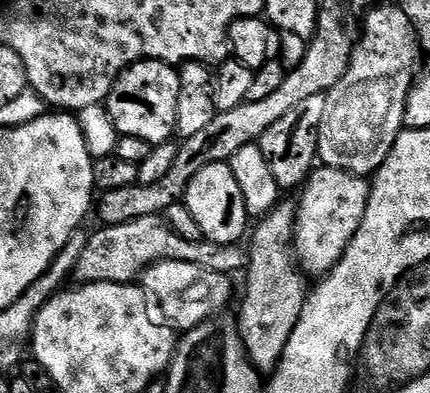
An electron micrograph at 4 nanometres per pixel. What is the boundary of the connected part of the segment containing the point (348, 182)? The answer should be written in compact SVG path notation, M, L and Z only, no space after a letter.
M319 166L311 173L301 189L303 197L297 200L293 239L296 261L308 277L322 278L337 266L353 234L357 234L361 226L361 218L365 218L370 193L370 183L364 177L354 176L345 170Z

